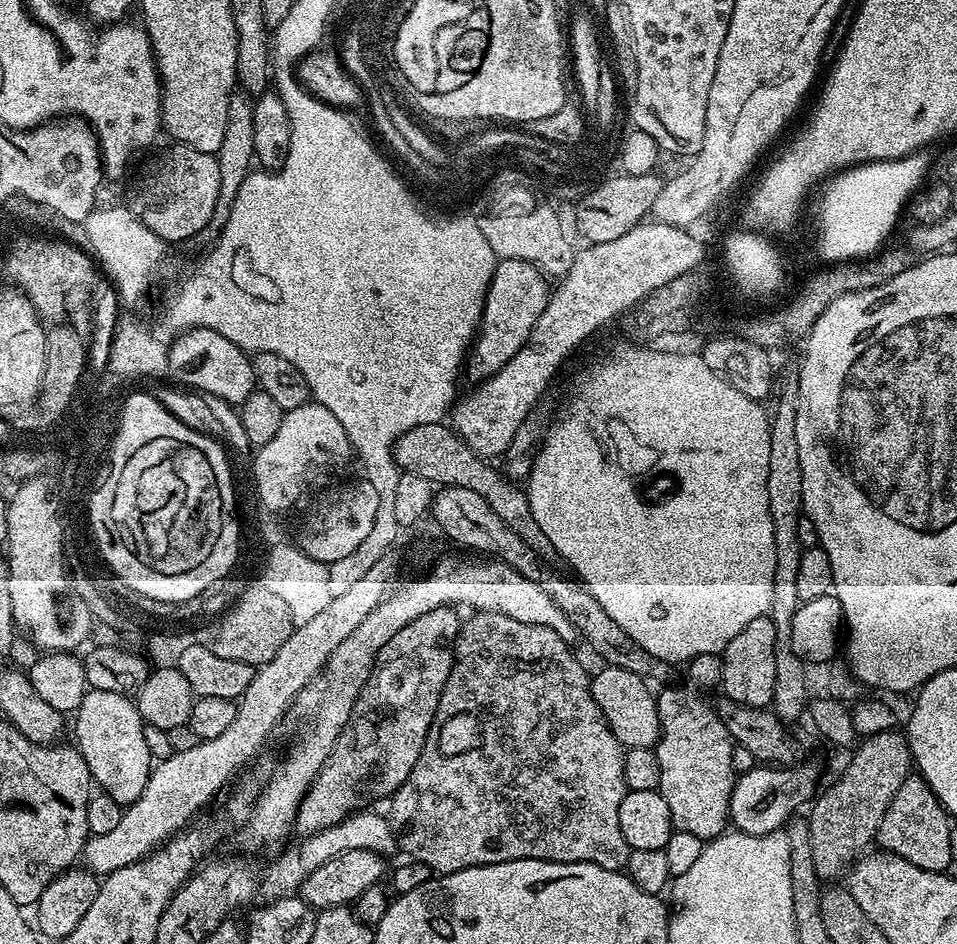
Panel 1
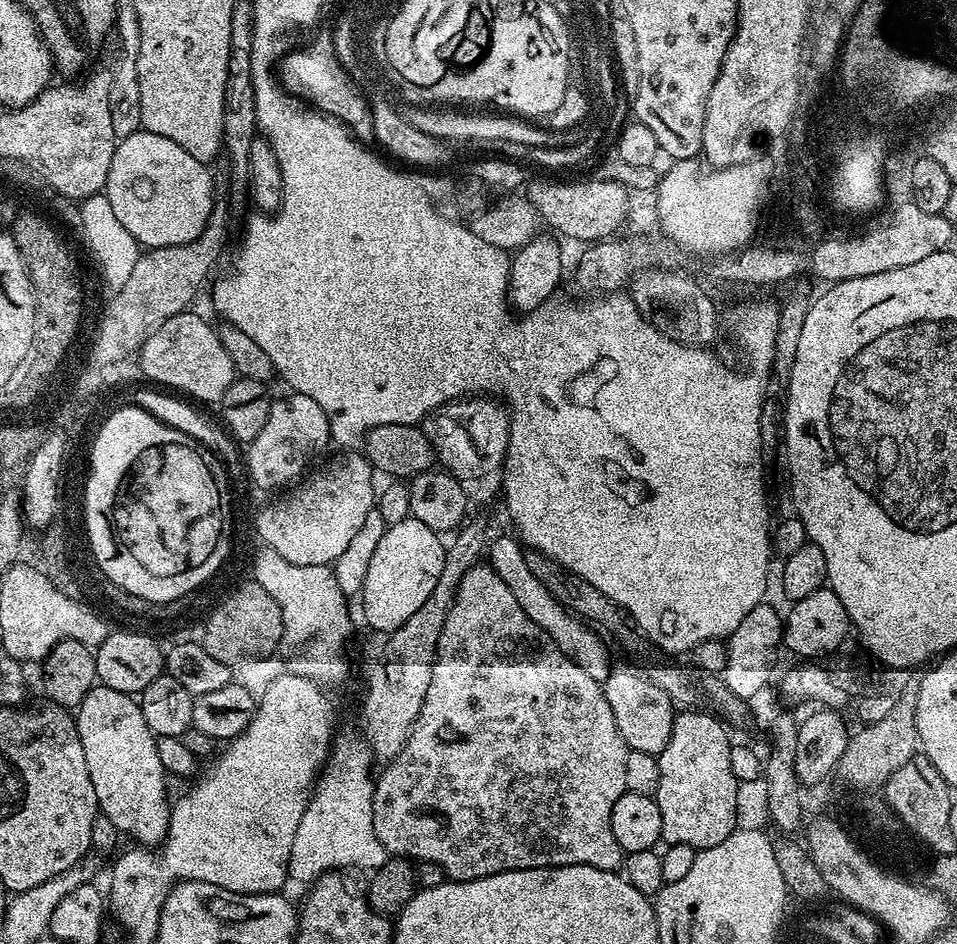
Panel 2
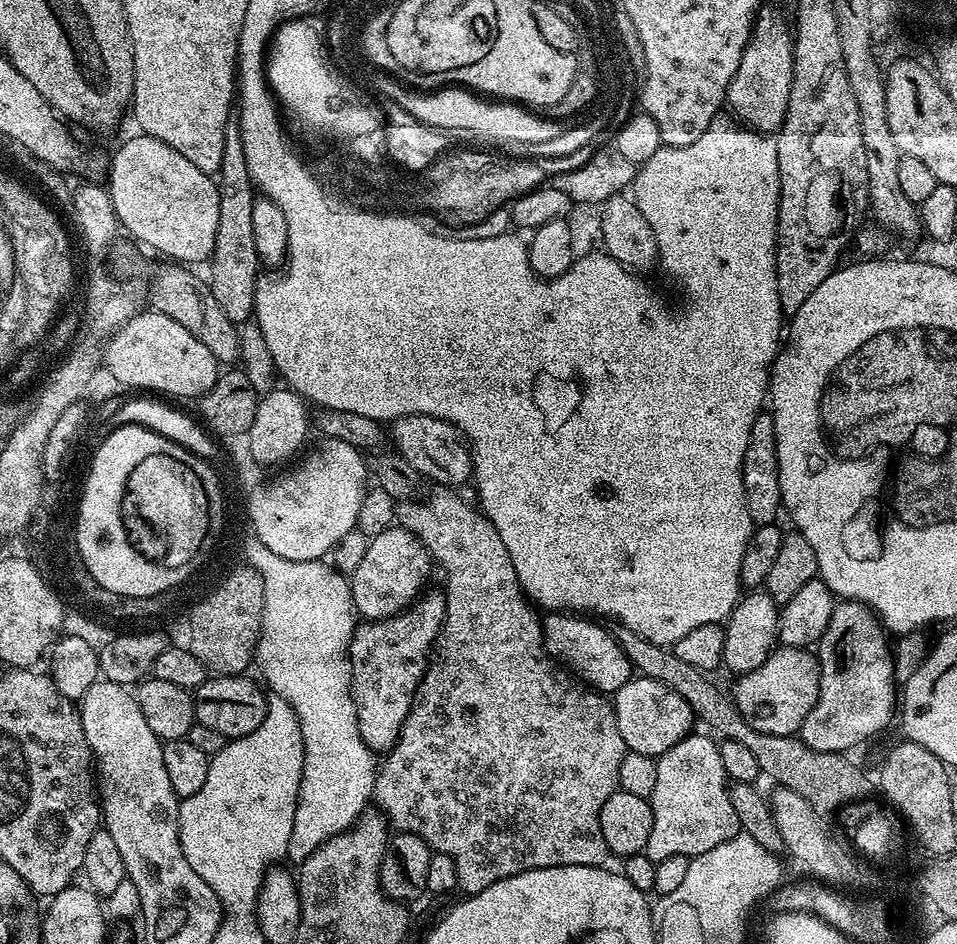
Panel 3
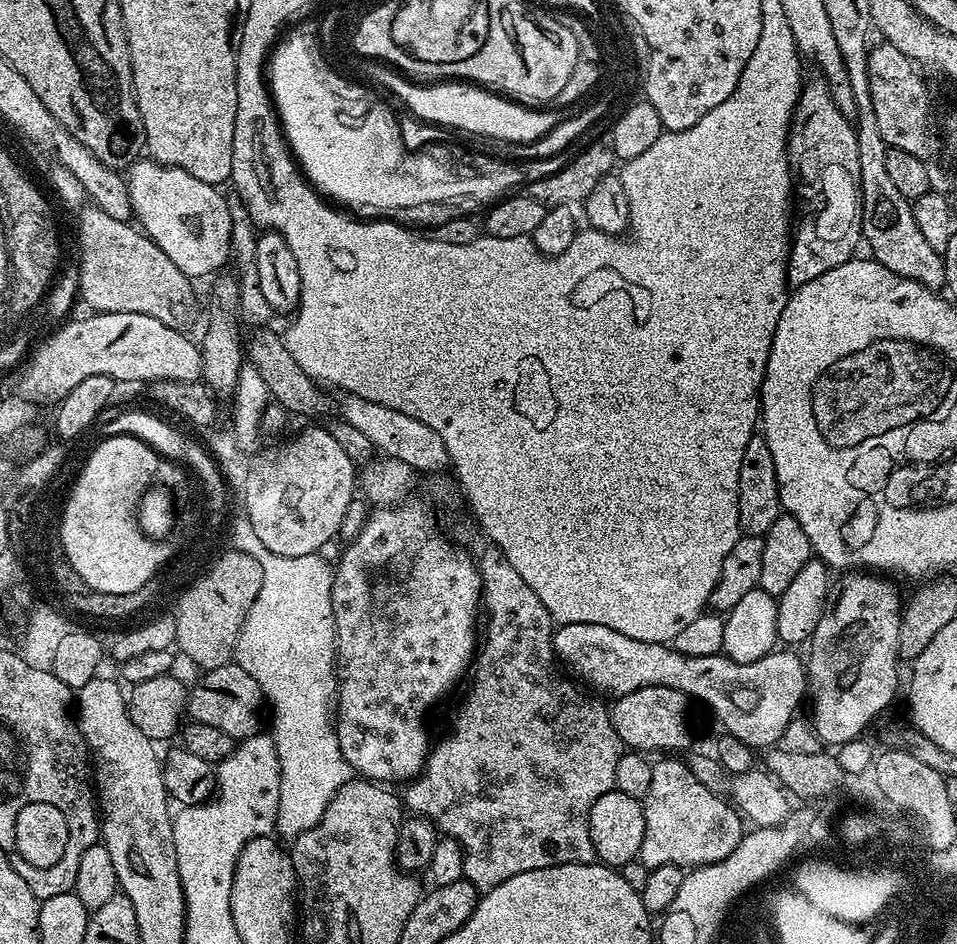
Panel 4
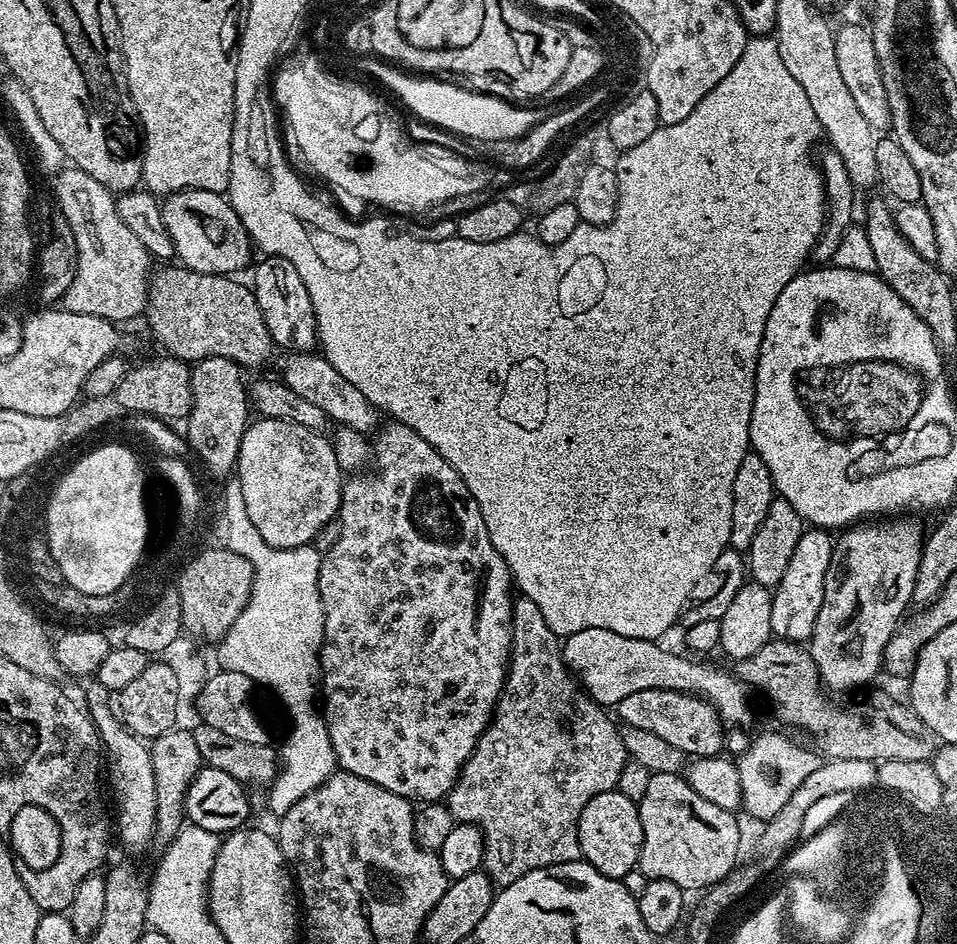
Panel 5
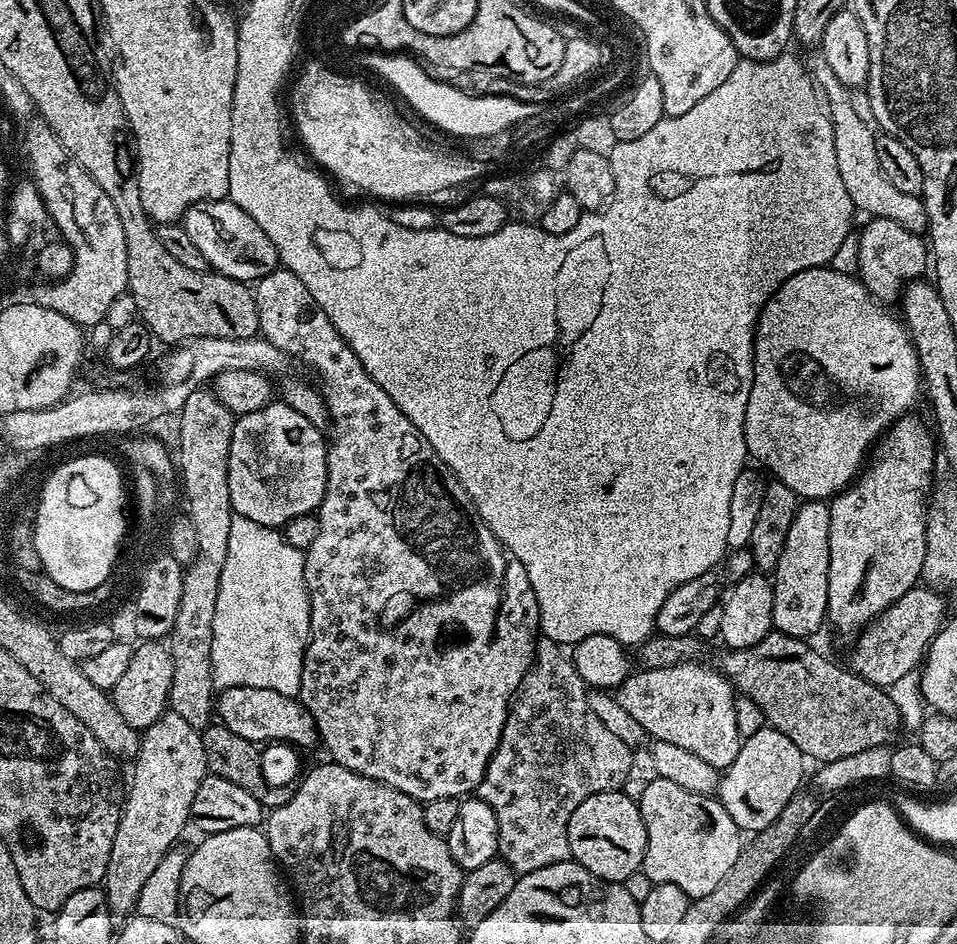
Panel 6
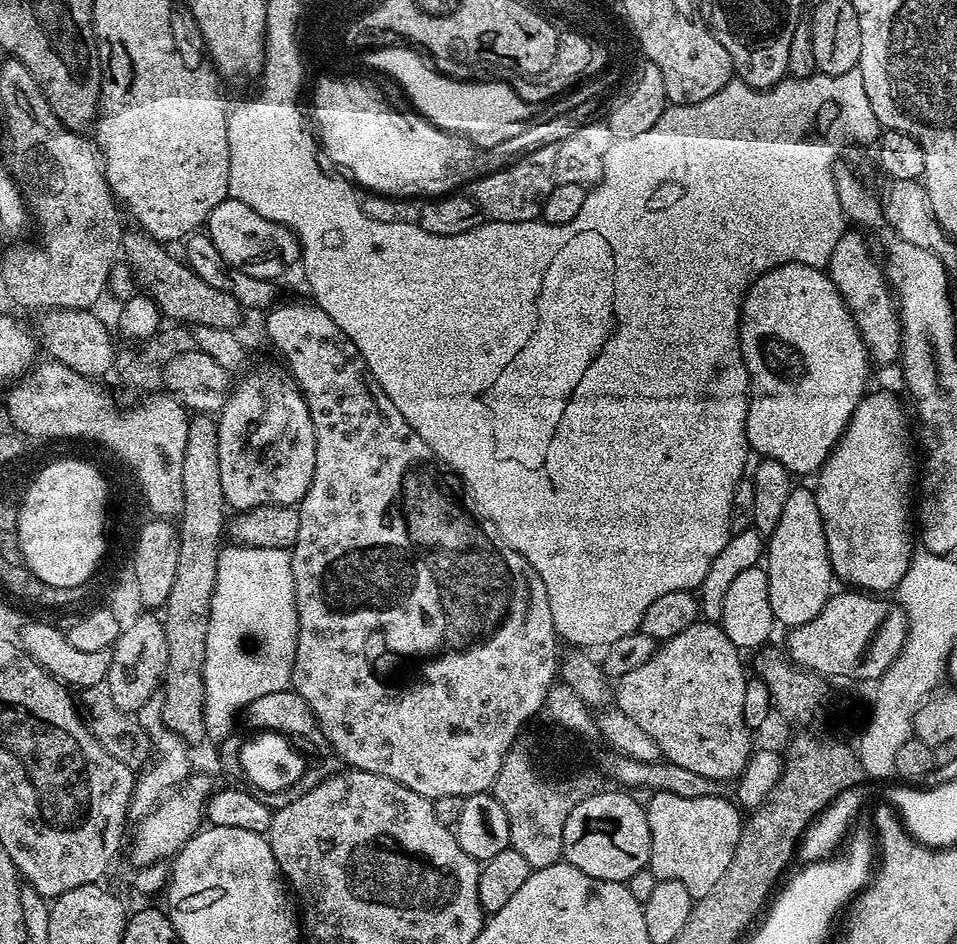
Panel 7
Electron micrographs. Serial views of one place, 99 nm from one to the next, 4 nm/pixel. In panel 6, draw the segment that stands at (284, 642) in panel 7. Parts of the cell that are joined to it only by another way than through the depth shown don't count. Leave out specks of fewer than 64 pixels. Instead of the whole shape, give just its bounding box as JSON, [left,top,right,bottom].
[213,522,310,697]

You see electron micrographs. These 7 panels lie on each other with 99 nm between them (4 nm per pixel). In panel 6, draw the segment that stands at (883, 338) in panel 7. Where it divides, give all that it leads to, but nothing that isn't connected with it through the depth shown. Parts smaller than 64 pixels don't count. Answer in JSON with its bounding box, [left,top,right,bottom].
[856,216,930,306]

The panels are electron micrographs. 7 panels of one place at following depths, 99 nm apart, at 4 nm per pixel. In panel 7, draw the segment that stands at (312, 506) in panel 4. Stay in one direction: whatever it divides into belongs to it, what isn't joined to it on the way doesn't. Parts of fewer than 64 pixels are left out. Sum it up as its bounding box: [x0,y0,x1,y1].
[216,372,314,510]

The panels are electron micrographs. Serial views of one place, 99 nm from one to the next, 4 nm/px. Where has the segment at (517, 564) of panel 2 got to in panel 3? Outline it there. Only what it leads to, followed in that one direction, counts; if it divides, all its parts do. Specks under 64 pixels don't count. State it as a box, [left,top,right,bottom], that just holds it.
[541,613,634,694]

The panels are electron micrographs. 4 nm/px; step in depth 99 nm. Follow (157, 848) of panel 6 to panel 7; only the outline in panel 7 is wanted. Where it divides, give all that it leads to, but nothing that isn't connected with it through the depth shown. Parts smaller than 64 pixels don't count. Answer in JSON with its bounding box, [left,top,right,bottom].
[128,687,194,822]

